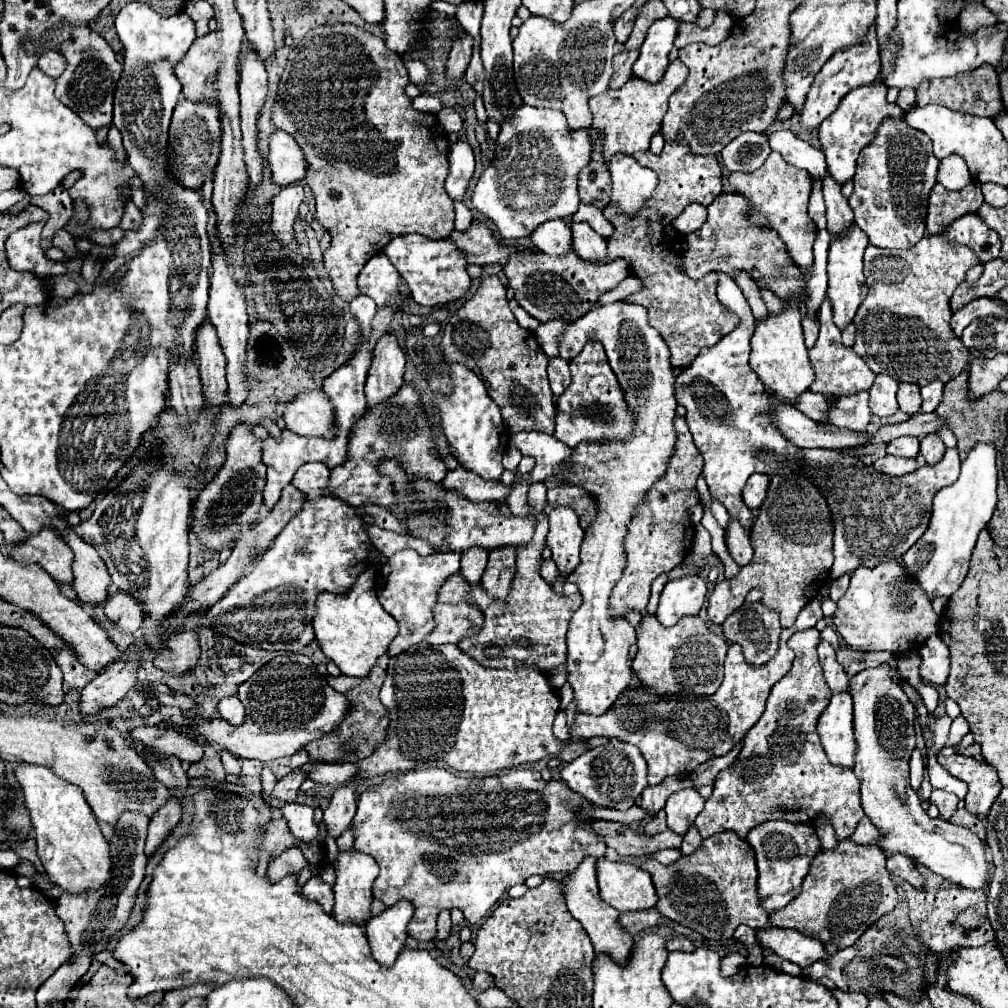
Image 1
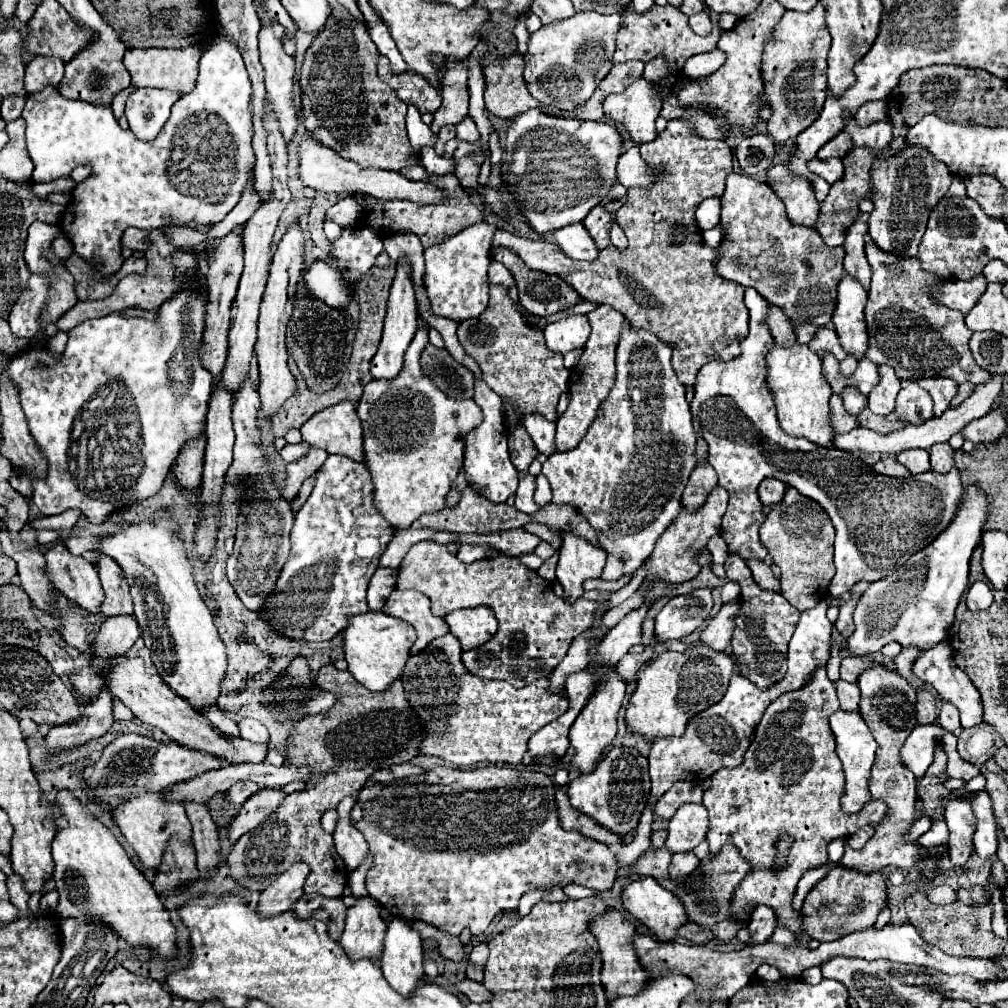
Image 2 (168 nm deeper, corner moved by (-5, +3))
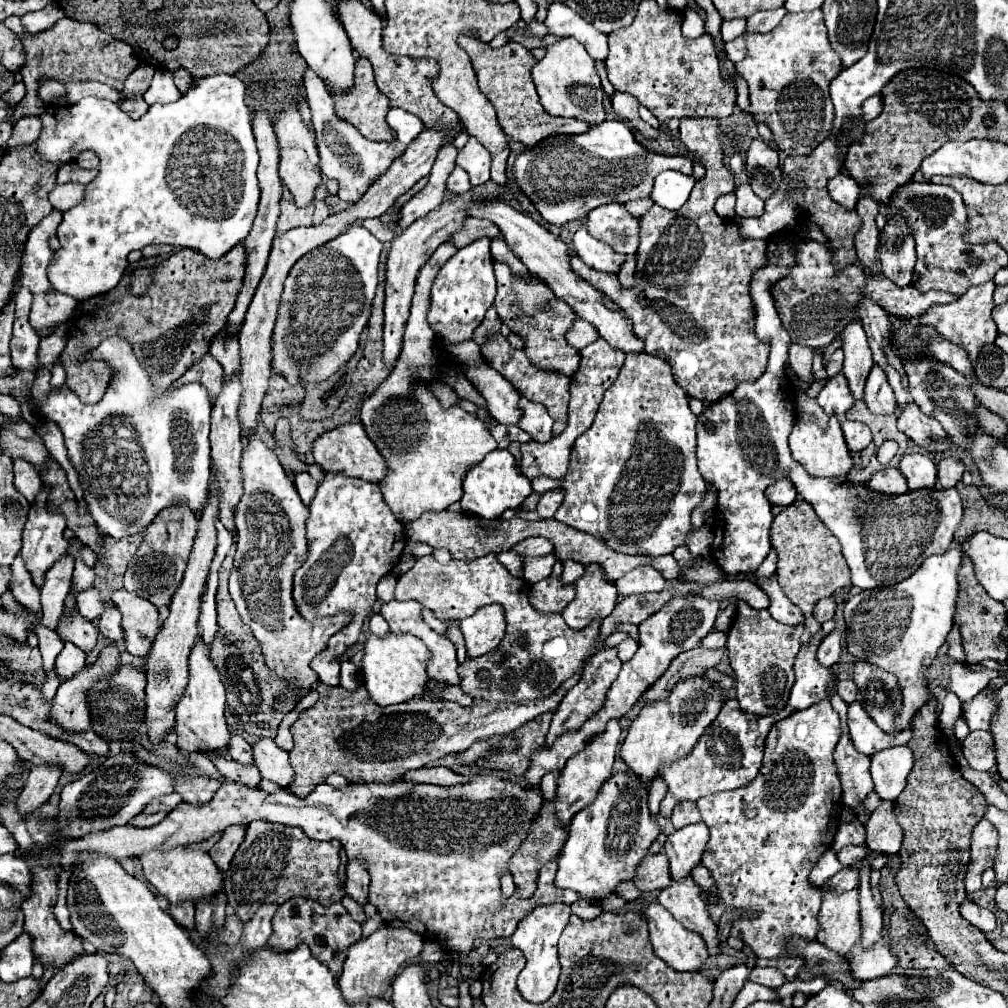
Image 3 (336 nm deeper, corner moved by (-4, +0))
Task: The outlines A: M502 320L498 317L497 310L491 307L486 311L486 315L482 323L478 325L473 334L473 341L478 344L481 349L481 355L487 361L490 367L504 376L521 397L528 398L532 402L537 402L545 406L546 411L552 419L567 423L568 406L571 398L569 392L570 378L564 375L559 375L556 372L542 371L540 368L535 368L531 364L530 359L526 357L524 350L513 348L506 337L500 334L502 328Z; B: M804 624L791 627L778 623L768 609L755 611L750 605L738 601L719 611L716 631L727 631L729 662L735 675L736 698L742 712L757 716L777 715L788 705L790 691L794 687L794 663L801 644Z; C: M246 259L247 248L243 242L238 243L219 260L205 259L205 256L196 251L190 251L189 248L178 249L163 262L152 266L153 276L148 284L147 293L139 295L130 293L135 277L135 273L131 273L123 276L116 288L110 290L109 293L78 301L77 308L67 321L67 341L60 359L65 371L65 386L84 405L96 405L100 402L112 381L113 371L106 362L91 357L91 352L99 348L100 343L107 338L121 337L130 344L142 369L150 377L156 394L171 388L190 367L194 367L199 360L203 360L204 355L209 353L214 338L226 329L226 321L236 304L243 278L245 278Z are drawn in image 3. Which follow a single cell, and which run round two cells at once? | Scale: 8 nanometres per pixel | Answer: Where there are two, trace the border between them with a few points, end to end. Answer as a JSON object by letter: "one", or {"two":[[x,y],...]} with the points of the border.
{"A":"one","B":{"two":[[736,604],[736,610],[728,631]]},"C":"one"}

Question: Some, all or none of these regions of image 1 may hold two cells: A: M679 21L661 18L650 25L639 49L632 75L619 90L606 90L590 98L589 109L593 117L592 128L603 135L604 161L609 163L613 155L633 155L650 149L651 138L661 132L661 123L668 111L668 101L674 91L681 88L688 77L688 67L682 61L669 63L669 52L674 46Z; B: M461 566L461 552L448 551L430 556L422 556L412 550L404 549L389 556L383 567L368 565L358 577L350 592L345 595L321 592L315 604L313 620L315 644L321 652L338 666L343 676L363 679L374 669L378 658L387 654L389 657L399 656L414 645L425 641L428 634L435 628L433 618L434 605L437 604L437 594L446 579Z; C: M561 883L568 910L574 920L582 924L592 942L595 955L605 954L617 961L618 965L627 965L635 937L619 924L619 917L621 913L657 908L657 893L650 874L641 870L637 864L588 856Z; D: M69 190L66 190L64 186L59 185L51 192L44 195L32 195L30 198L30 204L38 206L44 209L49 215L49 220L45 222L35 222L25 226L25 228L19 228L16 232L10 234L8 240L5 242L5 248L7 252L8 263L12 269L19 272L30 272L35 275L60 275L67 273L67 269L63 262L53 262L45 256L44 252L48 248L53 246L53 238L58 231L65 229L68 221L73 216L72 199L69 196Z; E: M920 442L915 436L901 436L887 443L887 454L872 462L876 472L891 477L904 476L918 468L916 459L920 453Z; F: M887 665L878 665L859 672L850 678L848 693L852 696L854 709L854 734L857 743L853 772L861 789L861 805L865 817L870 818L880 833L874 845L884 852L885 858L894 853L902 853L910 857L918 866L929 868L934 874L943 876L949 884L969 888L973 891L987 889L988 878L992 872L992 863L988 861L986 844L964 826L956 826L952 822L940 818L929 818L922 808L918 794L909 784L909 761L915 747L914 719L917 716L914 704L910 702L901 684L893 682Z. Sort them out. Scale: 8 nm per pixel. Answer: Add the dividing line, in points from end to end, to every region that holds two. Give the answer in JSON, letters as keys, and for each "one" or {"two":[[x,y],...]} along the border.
{"A":{"two":[[669,63],[661,79],[656,82],[649,82],[631,75]]},"B":{"two":[[376,568],[374,589],[377,600],[398,625],[398,631],[389,644],[387,653]]},"C":{"two":[[599,857],[596,865],[598,893],[605,901],[621,912]]},"D":{"two":[[44,222],[40,232],[40,244],[43,252]]},"E":{"two":[[888,455],[892,454],[915,459]]},"F":"one"}

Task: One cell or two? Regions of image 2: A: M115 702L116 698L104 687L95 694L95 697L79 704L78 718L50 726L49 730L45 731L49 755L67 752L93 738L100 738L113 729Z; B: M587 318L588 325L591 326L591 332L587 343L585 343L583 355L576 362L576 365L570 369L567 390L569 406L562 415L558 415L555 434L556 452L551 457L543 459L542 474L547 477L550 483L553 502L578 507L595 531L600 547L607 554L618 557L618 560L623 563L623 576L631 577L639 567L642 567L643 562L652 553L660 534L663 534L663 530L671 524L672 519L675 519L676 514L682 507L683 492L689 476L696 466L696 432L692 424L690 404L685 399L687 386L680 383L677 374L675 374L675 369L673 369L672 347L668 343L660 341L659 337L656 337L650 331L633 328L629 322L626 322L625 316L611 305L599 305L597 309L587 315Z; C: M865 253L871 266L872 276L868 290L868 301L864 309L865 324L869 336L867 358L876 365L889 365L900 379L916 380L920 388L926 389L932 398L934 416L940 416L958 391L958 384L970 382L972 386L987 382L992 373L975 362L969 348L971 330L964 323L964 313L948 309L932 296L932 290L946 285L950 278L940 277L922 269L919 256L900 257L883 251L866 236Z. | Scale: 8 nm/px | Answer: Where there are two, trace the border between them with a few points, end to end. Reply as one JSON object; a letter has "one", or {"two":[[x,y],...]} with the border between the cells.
{"A":"one","B":{"two":[[626,322],[619,330],[615,349],[614,383],[596,417],[573,448],[556,452]]},"C":{"two":[[916,380],[923,377],[941,376],[951,378],[957,384]]}}

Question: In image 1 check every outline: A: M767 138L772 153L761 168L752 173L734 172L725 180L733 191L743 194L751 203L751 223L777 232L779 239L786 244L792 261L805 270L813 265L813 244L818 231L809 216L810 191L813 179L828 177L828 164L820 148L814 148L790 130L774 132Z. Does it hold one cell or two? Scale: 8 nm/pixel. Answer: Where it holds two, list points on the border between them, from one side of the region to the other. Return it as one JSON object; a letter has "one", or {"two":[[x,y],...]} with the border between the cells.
{"A":{"two":[[772,151],[775,150],[783,159],[795,167],[800,167],[812,179]]}}

